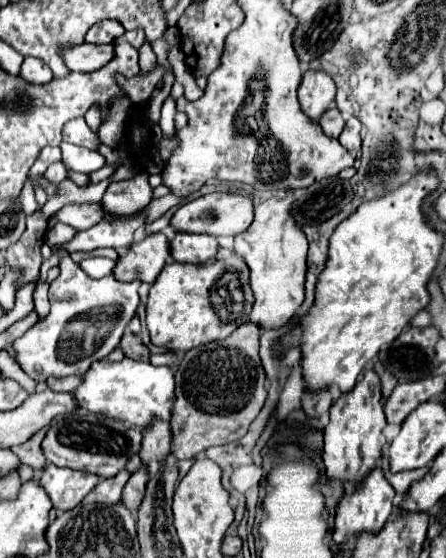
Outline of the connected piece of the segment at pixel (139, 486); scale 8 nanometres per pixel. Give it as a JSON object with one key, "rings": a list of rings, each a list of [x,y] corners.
{"rings":[[[137,471],[131,475],[131,479],[127,481],[125,485],[125,491],[123,491],[123,505],[129,509],[129,511],[135,511],[143,497],[145,497],[145,485],[147,485],[147,479],[149,475],[145,475],[145,471]]]}

